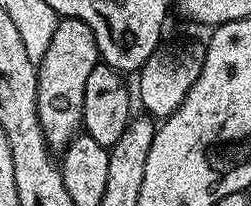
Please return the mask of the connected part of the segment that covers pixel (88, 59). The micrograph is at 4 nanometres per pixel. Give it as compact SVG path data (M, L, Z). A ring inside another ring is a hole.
M64 17L58 22L42 60L38 62L37 111L48 146L55 151L66 150L75 140L83 123L85 83L95 65L100 64L99 48L93 31L82 19Z

